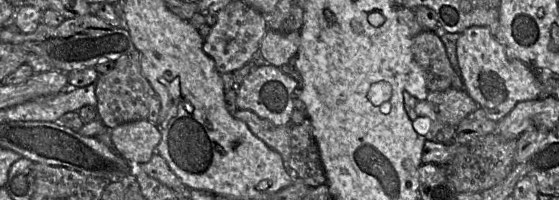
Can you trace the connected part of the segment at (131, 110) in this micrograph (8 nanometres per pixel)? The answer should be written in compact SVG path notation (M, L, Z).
M133 50L115 61L114 67L99 75L95 85L97 117L108 129L121 124L147 119L150 102L156 92L141 71L141 54Z

